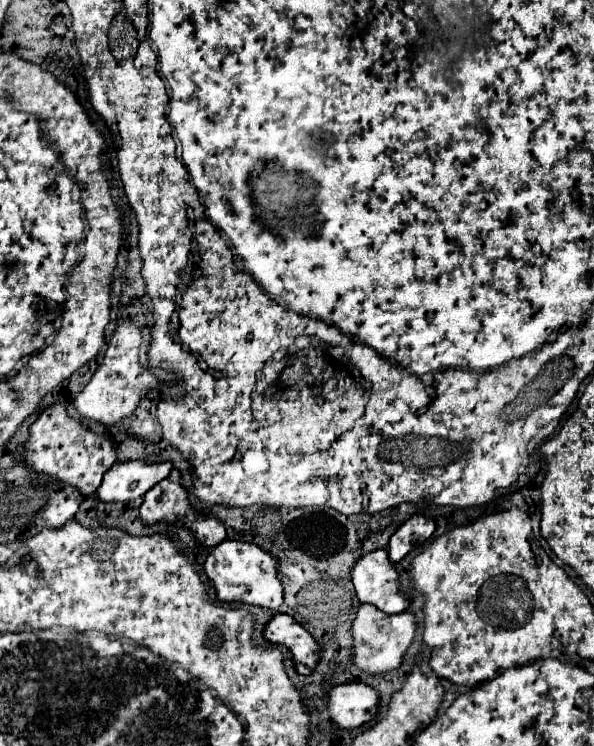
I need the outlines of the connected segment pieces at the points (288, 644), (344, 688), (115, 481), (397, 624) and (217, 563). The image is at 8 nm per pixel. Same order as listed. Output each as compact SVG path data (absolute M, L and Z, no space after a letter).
M276 615L264 627L264 639L290 651L294 669L302 675L312 673L318 661L318 645L308 631L290 615Z
M362 683L336 685L328 691L328 715L340 729L356 729L370 721L378 707L378 693Z
M114 463L96 489L96 497L106 503L134 501L152 489L172 471L170 463Z
M360 605L356 619L352 621L352 649L350 649L350 659L352 663L370 675L378 675L384 671L392 671L400 665L404 651L408 649L408 645L412 643L416 633L416 623L414 623L414 615L410 613L396 613L396 615L388 615L378 611L372 605Z
M222 541L218 543L204 561L204 573L212 581L216 599L222 603L246 603L276 609L282 603L282 587L276 571L276 559L260 547L244 541Z

